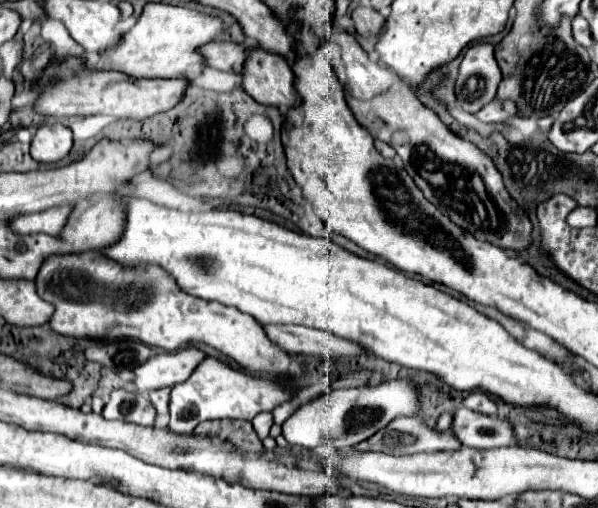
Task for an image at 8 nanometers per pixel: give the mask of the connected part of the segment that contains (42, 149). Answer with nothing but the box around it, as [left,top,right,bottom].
[30,124,72,164]

